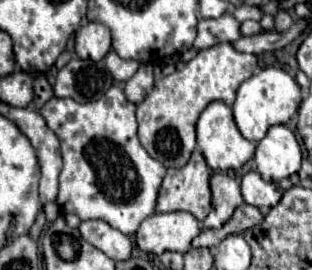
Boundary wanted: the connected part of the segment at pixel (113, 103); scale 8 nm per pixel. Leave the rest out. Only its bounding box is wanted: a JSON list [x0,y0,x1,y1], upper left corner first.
[39,85,165,237]

